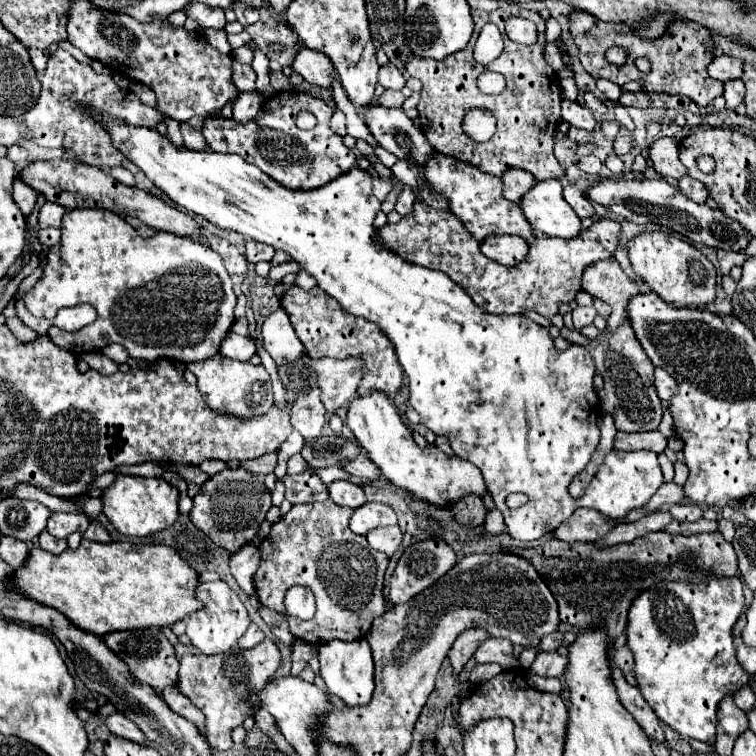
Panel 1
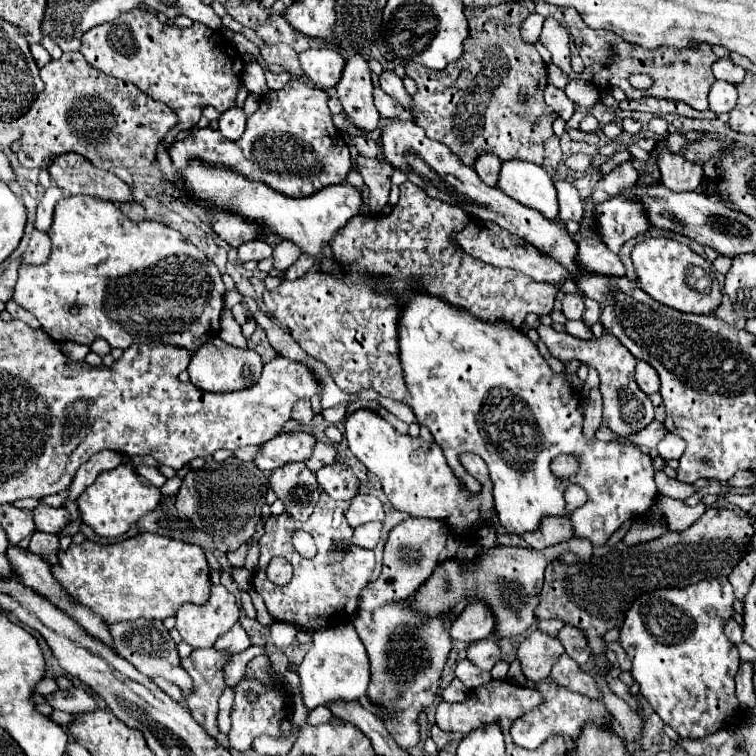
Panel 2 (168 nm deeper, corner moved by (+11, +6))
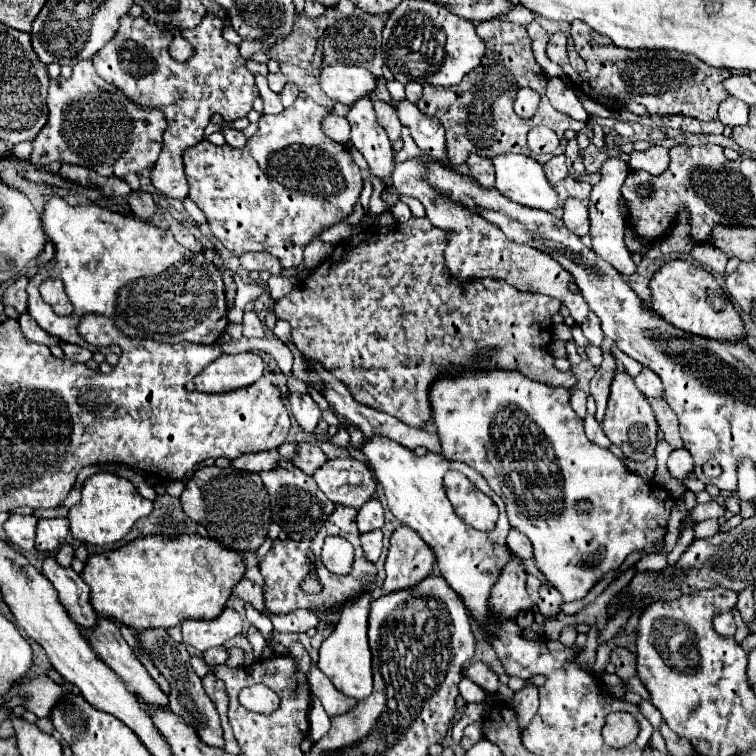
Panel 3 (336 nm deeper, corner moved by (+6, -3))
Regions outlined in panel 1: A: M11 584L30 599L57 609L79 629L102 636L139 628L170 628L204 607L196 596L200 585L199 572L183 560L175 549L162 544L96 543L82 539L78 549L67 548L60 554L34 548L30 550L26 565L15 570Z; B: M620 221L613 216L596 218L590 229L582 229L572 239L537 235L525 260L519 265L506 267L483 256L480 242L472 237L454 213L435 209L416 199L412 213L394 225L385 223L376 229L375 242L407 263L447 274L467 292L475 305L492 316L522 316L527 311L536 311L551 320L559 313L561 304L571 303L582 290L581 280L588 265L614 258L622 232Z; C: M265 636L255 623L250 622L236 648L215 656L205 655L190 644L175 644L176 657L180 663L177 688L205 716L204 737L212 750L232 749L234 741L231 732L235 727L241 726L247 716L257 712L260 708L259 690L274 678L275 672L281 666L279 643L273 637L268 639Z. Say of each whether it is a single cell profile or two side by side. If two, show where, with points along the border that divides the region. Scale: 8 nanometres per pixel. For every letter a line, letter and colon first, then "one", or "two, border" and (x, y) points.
A: one
B: one
C: two, border (266, 638), (253, 648), (242, 649), (237, 647)

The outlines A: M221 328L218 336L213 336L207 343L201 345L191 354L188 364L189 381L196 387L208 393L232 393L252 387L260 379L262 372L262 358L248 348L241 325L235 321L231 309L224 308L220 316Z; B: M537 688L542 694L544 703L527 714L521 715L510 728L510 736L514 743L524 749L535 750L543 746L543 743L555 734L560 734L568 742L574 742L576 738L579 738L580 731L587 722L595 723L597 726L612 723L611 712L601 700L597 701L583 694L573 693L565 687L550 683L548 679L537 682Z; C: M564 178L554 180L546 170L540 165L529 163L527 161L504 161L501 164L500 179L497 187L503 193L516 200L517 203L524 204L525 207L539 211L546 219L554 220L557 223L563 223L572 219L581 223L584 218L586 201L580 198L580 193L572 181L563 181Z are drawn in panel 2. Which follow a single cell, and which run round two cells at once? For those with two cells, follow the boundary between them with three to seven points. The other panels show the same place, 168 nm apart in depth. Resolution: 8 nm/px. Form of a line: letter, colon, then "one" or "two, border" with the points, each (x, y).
A: two, border (218, 336), (234, 346), (247, 348)
B: one
C: two, border (555, 180), (553, 184), (556, 191), (560, 222)

